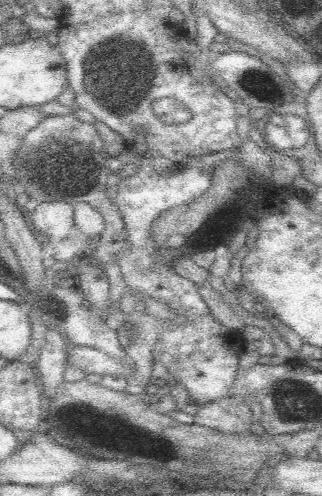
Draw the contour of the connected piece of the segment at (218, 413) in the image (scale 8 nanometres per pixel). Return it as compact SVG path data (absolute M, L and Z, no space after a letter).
M220 398L200 406L194 416L194 424L214 428L228 434L252 432L252 406L240 398Z

